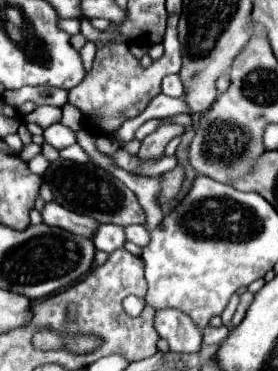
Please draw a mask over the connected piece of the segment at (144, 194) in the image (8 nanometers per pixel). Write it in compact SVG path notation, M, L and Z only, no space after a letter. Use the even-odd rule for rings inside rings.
M112 170L116 174L116 178L120 178L136 196L138 196L138 202L146 214L146 224L144 228L148 232L152 232L158 222L164 218L162 214L162 208L158 206L158 194L160 194L160 176L156 178L138 178L138 176L132 176L124 170Z

